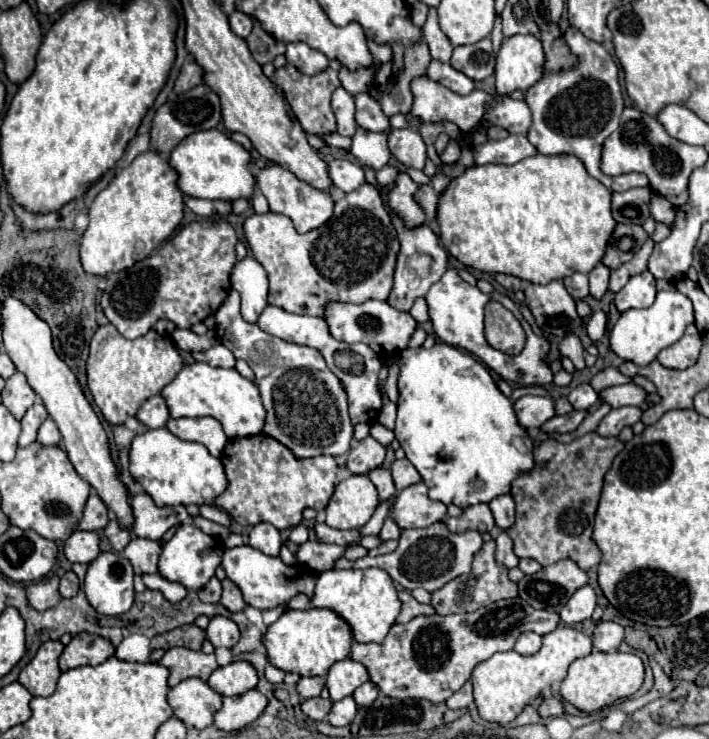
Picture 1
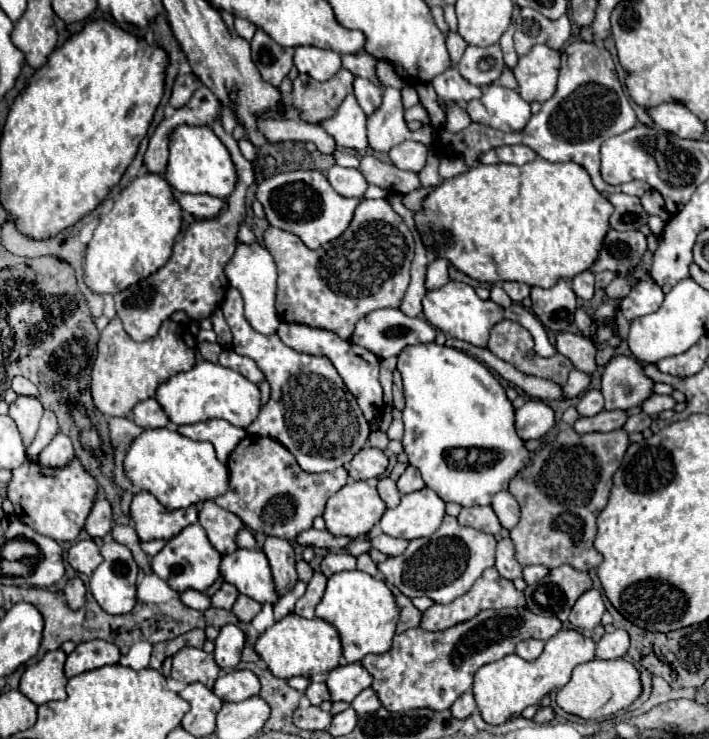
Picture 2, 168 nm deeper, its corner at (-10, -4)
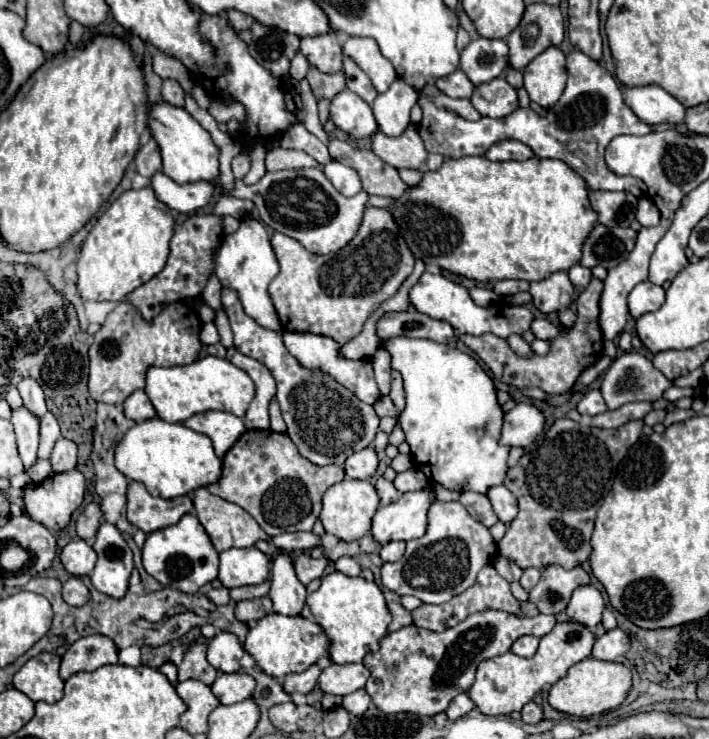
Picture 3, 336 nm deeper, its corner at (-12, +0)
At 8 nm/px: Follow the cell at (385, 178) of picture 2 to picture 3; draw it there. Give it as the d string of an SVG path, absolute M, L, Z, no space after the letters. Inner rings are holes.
M334 138L334 140L330 140L328 150L330 150L332 160L342 162L358 172L362 190L368 192L370 196L396 198L396 196L402 196L404 188L408 188L400 180L396 168L382 162L374 152L370 152L366 148L358 148L350 142Z

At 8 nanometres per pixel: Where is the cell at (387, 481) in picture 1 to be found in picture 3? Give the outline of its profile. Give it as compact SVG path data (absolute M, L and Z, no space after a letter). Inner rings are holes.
M384 476L378 478L376 482L376 492L380 496L380 506L386 506L386 504L392 504L400 498L400 492L394 488L394 484L390 480L386 480Z

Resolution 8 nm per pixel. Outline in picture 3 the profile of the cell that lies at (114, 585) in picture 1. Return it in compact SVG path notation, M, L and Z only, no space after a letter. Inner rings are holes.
M102 522L92 542L92 548L98 554L96 566L90 572L94 588L112 598L124 596L134 562L132 550L128 548L120 530L110 522Z

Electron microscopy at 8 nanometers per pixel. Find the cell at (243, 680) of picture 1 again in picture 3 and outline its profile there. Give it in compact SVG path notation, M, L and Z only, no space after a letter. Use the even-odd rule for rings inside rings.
M220 674L212 684L212 694L220 700L220 704L236 704L252 696L256 682L248 674Z

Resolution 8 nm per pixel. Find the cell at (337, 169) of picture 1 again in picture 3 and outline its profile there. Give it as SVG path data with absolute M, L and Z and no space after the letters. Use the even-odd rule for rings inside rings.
M332 160L324 166L324 174L332 182L332 186L344 196L354 196L362 190L360 188L360 178L356 176L356 172L352 168L336 162L336 160Z

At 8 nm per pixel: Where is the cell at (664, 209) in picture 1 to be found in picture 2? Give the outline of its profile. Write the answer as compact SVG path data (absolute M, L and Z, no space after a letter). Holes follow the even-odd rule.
M650 190L650 192L646 192L640 200L642 200L642 206L646 208L648 214L652 214L652 216L660 216L664 222L670 220L670 212L666 210L666 204L664 204L664 198L662 198L660 192Z

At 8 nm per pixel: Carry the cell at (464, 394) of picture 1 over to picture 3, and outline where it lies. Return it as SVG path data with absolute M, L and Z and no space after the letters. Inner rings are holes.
M406 336L388 338L382 348L390 354L392 362L390 366L398 370L404 378L404 390L406 390L406 408L400 414L402 418L402 430L406 434L406 442L412 448L414 464L428 476L428 480L442 484L448 490L466 492L474 490L480 494L486 494L490 486L502 484L508 466L508 452L510 448L504 448L498 444L500 440L500 420L502 420L502 408L496 402L496 390L490 380L490 376L480 368L480 364L466 352L460 352L458 348L450 344L440 344L434 340L416 340Z

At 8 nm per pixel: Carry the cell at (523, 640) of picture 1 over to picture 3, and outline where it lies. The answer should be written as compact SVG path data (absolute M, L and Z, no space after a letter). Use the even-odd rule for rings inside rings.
M520 636L520 638L512 644L510 650L512 650L516 656L530 658L530 656L536 652L538 642L540 642L540 638L536 638L536 636Z

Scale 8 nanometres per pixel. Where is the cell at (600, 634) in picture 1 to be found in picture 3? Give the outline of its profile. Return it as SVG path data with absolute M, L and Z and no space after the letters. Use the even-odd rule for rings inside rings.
M620 628L608 630L604 636L600 636L592 648L592 658L606 660L606 662L616 662L620 660L626 652L630 650L630 640L628 634L622 632Z

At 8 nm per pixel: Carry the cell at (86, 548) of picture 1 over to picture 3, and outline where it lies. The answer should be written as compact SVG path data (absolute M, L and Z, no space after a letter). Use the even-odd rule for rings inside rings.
M72 540L68 542L60 552L62 566L72 576L84 576L90 574L96 564L96 552L92 552L92 546L84 540Z

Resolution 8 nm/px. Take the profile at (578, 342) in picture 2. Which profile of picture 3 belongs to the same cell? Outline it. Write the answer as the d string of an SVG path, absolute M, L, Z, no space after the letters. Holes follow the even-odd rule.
M534 318L534 322L530 324L530 330L532 330L532 334L534 334L536 338L540 338L540 340L550 340L552 336L560 334L560 328L558 328L556 324L548 322L546 318Z

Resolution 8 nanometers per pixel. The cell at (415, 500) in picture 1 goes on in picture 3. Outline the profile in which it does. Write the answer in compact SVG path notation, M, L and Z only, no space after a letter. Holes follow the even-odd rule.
M424 488L420 492L406 492L398 502L380 506L372 518L372 538L378 544L392 540L414 540L426 532L426 512L434 500L434 492Z

